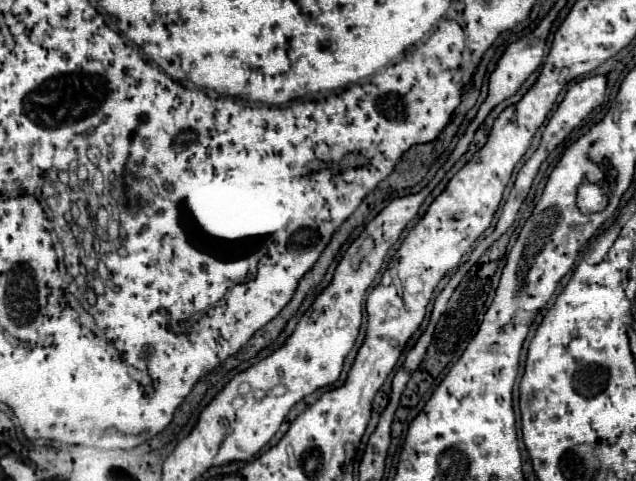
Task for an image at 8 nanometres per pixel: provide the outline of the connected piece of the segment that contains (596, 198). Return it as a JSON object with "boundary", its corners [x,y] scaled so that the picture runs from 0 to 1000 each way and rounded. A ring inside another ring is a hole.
{"boundary":[[[918,380],[909,393],[909,430],[915,443],[947,439],[956,426],[958,401],[951,399],[942,383]]]}

